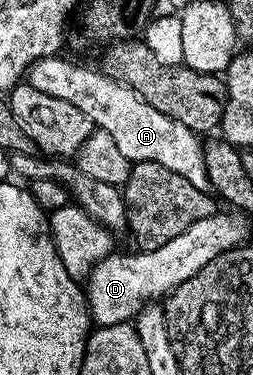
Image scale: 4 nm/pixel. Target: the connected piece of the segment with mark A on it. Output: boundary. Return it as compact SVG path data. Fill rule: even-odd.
M50 55L31 64L26 72L26 82L33 89L41 89L41 93L49 93L49 97L61 97L61 101L69 101L95 122L96 128L106 131L113 137L114 144L121 154L132 164L156 163L165 165L173 173L181 173L199 191L212 190L211 179L207 175L208 156L203 156L203 147L199 144L200 136L190 131L181 121L173 121L173 117L165 117L141 93L137 93L129 85L118 83L115 79L104 75L102 70L91 67L78 67L71 59L63 59L59 55Z

